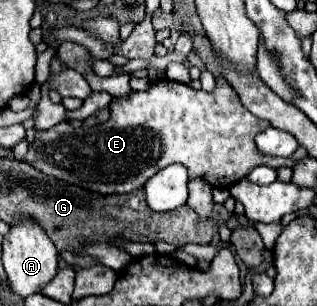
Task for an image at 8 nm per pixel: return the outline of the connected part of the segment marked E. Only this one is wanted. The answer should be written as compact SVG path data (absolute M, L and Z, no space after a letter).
M216 76L216 88L212 92L194 90L188 84L174 82L174 80L154 80L150 88L144 92L130 92L128 96L118 96L110 104L110 120L106 124L98 124L94 128L72 128L68 122L60 122L50 130L36 132L36 140L30 144L26 156L22 158L28 164L34 164L40 172L46 172L58 180L66 180L72 184L88 186L88 190L100 194L124 194L136 188L142 188L146 180L152 176L154 170L162 170L174 162L180 162L188 168L190 178L202 176L208 184L218 188L230 188L238 180L246 178L254 168L268 166L268 168L294 168L298 160L292 158L276 158L266 156L256 148L254 138L264 132L270 122L260 120L250 114L242 104L238 94L232 86L222 78Z

